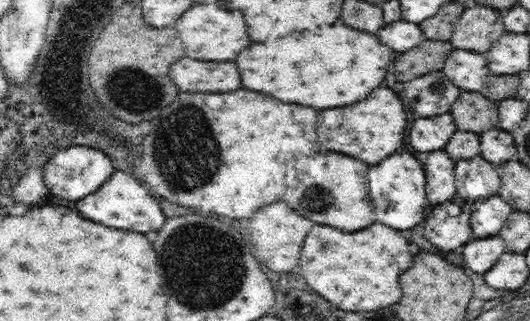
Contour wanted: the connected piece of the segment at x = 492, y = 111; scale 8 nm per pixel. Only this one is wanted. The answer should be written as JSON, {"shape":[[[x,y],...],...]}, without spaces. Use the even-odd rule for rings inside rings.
{"shape":[[[462,90],[449,112],[455,118],[459,130],[480,134],[500,126],[497,101],[488,99],[480,91]]]}

